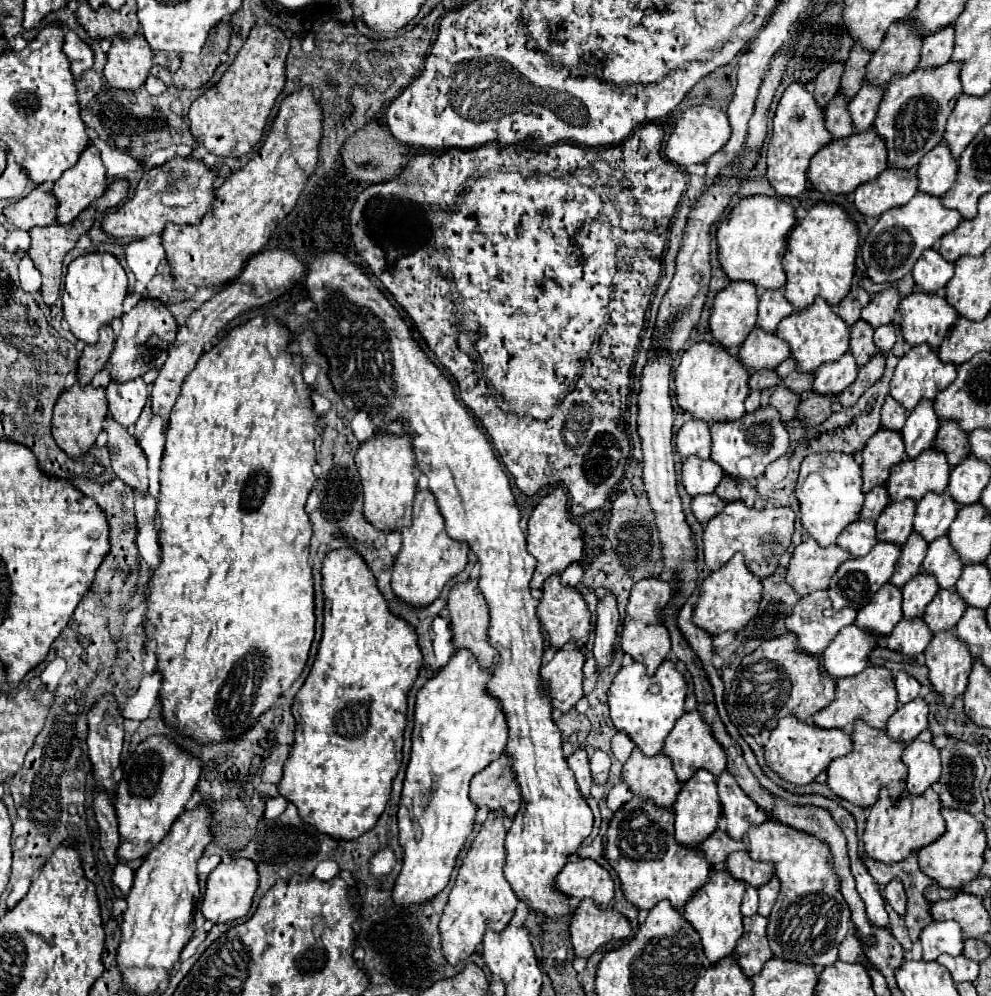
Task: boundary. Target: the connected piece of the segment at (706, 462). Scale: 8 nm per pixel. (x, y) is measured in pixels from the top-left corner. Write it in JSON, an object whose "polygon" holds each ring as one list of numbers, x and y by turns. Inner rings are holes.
{"polygon":[[691,455,683,463,683,485,691,497,701,493,713,493,721,479,723,469,719,469,713,459,699,459]]}

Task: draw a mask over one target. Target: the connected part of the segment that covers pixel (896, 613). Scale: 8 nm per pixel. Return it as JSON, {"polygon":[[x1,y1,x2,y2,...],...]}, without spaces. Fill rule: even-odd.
{"polygon":[[885,583,873,599,857,613,855,625,863,629,871,629,871,633,887,635,891,629,903,619,901,611,901,589,893,583]]}

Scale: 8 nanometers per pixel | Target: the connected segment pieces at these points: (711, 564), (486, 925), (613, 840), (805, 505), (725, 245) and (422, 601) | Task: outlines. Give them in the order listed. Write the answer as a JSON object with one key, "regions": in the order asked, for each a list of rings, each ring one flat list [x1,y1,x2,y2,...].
{"regions":[[[731,501,705,527,705,535,703,535,705,563,711,571,717,571,733,557,735,551,741,551,745,553,747,567,753,575,757,575,759,579,769,577,777,571,781,555,791,547,793,531,795,531,795,513,791,507,755,509,755,507,747,507,743,501]],[[497,811,489,813,487,821,483,823,479,835,475,837,471,849,467,851,463,865,457,873,457,881,449,893,449,901,439,921,441,939,443,939,443,953,451,965,467,959,477,945,483,941,487,929,501,931,511,921,519,899,515,897,509,881,505,879,505,837,507,829,497,815]],[[633,797,613,813,605,833,605,857,621,879,627,901,639,909,651,909,657,901,669,899,675,909,681,909,695,889,709,879,709,863,699,847,679,845,675,841,675,815,669,807,659,807,651,799]],[[831,451,831,453,815,453,803,459,799,481,797,481,797,499,801,507,801,523,805,531,819,541,819,545,829,547,835,543,839,533,851,523,859,519,865,493,861,491,861,465,853,455]],[[751,195,741,197,741,201,731,209,727,219,717,227,719,241,719,263,723,265,731,281,751,281,757,287,779,289,785,285,783,255,787,249,787,237,795,227,795,209,781,197]],[[427,487,417,489,415,503,413,503,413,525,403,527,401,535,403,535,403,543,401,543,401,551,395,559,391,587,393,587,395,595,401,597,403,601,407,601,415,607,425,607,439,597,443,585,449,579,453,579,457,573,461,573,465,569,469,547,467,547,467,543,453,541,447,535,437,501,429,493]]]}

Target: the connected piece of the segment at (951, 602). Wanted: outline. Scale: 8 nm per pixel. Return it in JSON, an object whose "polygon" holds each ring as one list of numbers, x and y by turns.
{"polygon":[[939,589,933,601,927,605,923,619,927,621,933,633,939,633,955,627,961,615,965,613,965,609,967,609,967,603,955,589]]}

